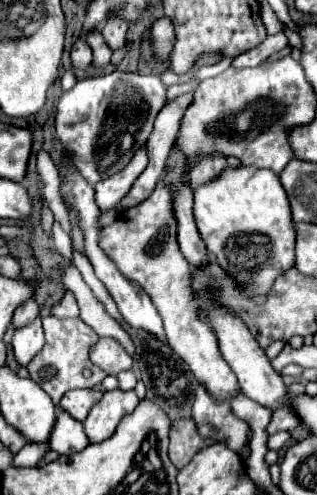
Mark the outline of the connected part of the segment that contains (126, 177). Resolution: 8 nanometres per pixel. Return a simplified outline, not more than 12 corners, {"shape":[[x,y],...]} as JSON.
{"shape":[[145,148],[119,174],[95,186],[101,212],[115,206],[129,192],[147,166]]}

